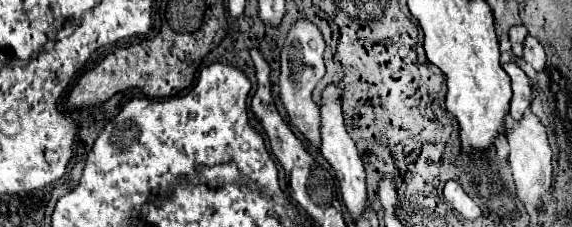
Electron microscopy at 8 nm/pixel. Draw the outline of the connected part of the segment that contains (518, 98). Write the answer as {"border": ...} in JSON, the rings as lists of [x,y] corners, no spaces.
{"border":[[[505,62],[503,70],[509,74],[511,84],[513,84],[513,100],[511,100],[511,118],[521,120],[523,112],[531,104],[531,82],[527,74],[515,64],[515,62]]]}

